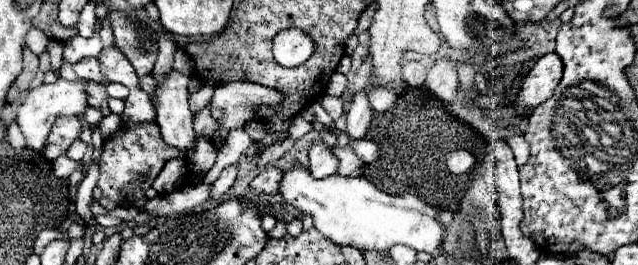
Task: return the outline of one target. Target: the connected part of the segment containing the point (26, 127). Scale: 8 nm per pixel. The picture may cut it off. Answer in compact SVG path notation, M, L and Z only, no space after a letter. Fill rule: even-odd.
M57 79L55 83L51 85L39 85L35 89L29 91L27 99L23 101L23 105L17 109L17 125L19 129L23 131L25 135L25 141L27 141L27 147L39 151L45 143L45 137L53 125L53 121L59 117L59 115L81 115L85 113L87 109L87 95L85 95L85 87L87 83L85 81L75 81L75 83L69 83L65 79Z

